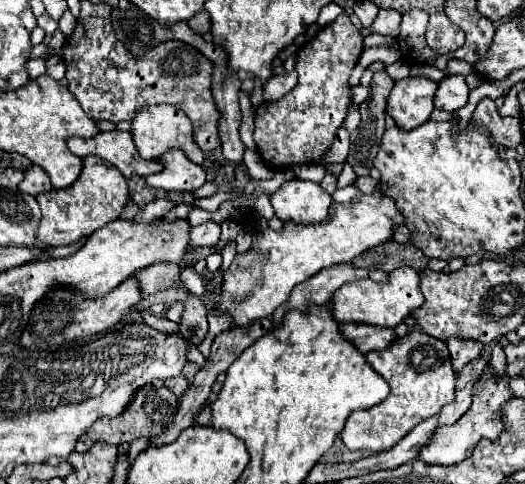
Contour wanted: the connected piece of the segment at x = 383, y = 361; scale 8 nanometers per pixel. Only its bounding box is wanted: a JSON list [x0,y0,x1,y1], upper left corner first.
[341,330,455,450]

